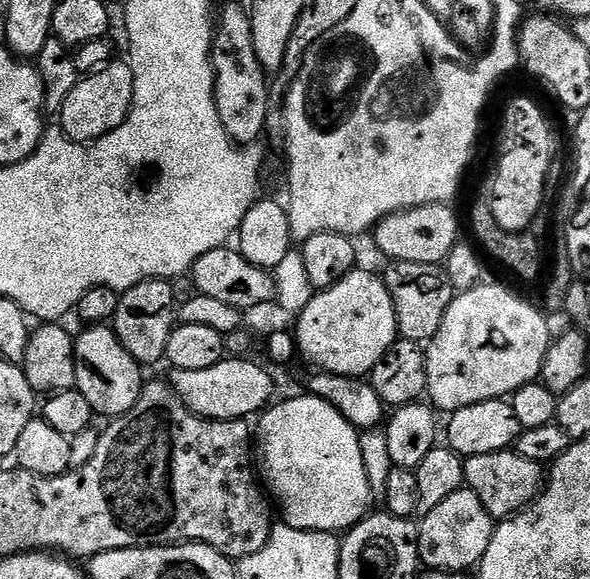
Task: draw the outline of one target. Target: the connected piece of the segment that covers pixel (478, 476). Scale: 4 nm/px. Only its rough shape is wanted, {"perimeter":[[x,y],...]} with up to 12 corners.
{"perimeter":[[509,449],[464,459],[466,487],[493,519],[520,514],[546,482]]}

